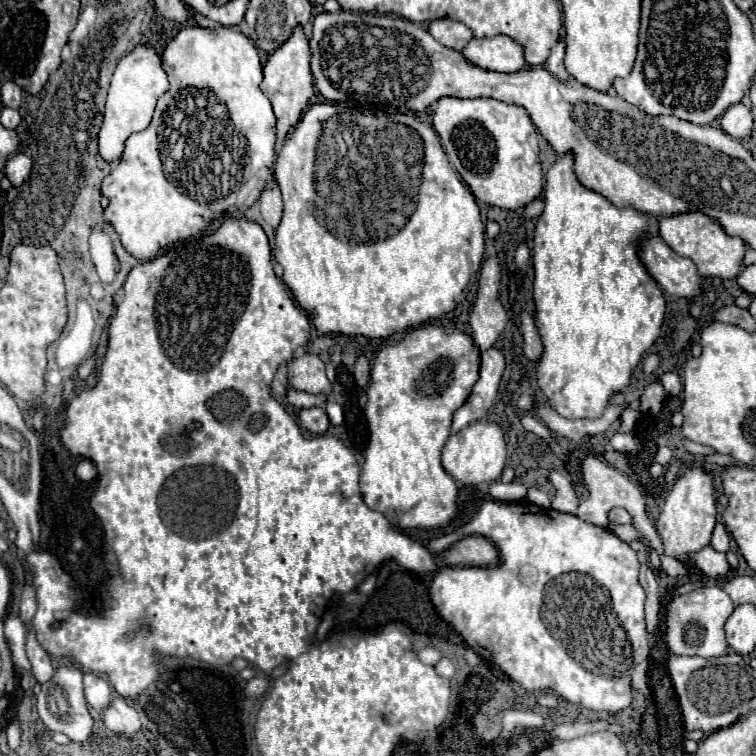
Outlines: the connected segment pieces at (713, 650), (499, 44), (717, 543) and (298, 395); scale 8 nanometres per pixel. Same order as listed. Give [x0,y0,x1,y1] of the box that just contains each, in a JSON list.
[[667,586,735,658],[463,34,525,72],[711,522,729,554],[287,388,330,408]]

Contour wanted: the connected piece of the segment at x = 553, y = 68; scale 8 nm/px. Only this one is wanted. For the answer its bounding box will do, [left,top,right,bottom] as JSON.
[547,38,569,80]

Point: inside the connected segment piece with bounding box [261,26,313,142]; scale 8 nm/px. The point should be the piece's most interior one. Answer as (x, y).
(288, 84)

